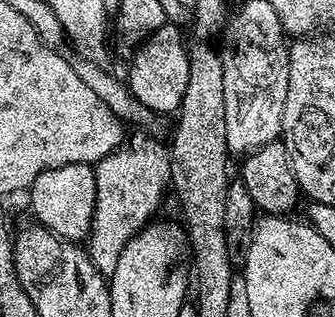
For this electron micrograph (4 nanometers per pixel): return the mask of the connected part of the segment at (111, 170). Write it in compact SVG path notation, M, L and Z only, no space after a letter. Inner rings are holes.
M152 139L148 143L148 175L136 175L136 163L124 153L113 153L95 164L97 199L92 217L92 229L86 238L86 250L96 268L106 277L118 269L122 249L142 228L147 227L152 215L160 207L164 190L172 182L172 157L167 146Z

